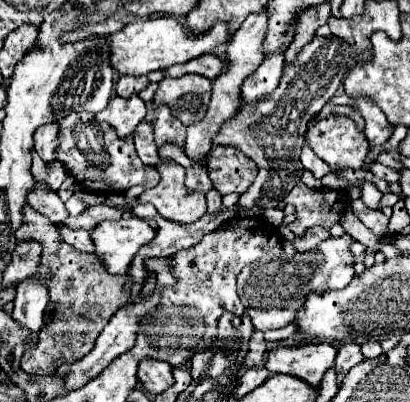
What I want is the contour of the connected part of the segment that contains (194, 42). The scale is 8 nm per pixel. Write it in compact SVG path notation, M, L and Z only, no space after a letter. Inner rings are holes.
M159 16L159 18L137 18L129 22L121 32L115 32L109 38L109 46L111 46L111 58L115 70L119 70L121 74L143 76L153 70L165 70L173 64L181 64L201 54L207 54L217 46L227 44L229 38L231 38L229 24L215 24L209 32L203 32L201 36L193 36L191 32L183 30L175 18Z

